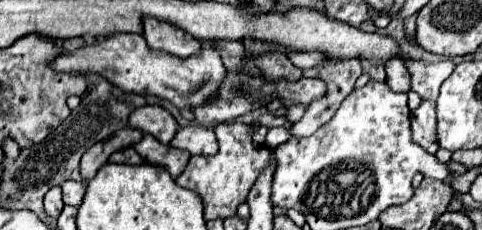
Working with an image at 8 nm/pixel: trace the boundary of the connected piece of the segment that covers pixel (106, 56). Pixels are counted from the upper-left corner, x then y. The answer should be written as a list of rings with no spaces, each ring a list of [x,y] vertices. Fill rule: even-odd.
[[[114,34],[102,40],[94,40],[90,46],[58,56],[52,66],[64,72],[98,72],[108,78],[108,82],[126,92],[154,94],[170,100],[180,110],[194,108],[210,100],[226,74],[220,54],[214,48],[202,48],[198,54],[188,58],[176,58],[172,54],[148,48],[142,34]]]

